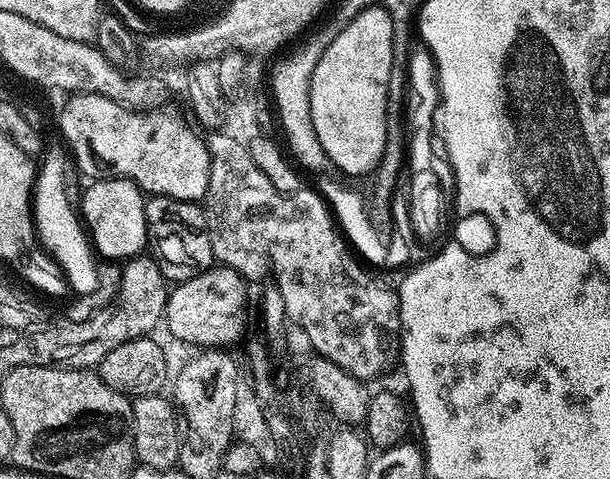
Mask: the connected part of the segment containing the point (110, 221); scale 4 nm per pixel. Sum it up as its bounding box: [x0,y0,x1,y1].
[79,178,149,260]

